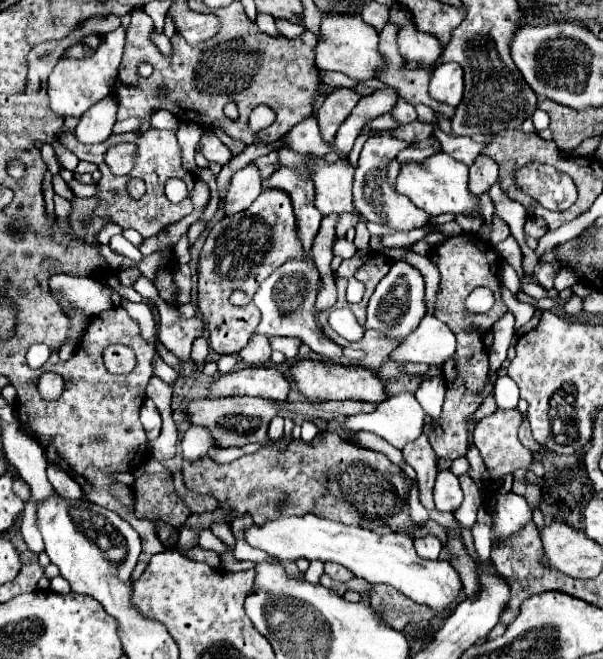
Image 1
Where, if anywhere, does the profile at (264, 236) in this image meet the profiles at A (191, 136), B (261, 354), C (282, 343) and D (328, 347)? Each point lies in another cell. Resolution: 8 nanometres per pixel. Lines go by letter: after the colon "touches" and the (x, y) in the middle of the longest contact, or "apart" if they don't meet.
A: apart
B: touches (246, 344)
C: apart
D: touches (263, 281)

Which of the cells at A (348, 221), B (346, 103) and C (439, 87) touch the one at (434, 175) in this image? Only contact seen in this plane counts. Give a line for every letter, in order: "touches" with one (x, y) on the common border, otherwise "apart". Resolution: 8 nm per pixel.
A: apart
B: apart
C: apart

